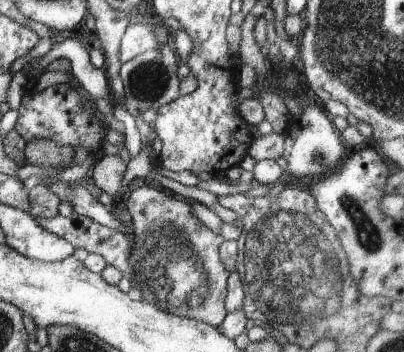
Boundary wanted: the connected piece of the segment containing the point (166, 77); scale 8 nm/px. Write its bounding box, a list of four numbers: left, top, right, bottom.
[116,49,180,119]

